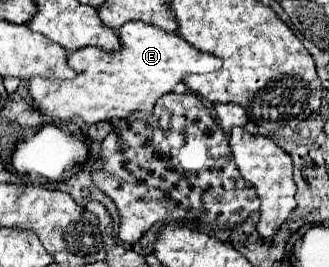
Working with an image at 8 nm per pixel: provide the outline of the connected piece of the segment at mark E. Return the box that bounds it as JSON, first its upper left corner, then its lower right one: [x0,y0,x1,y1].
[27,22,221,124]

